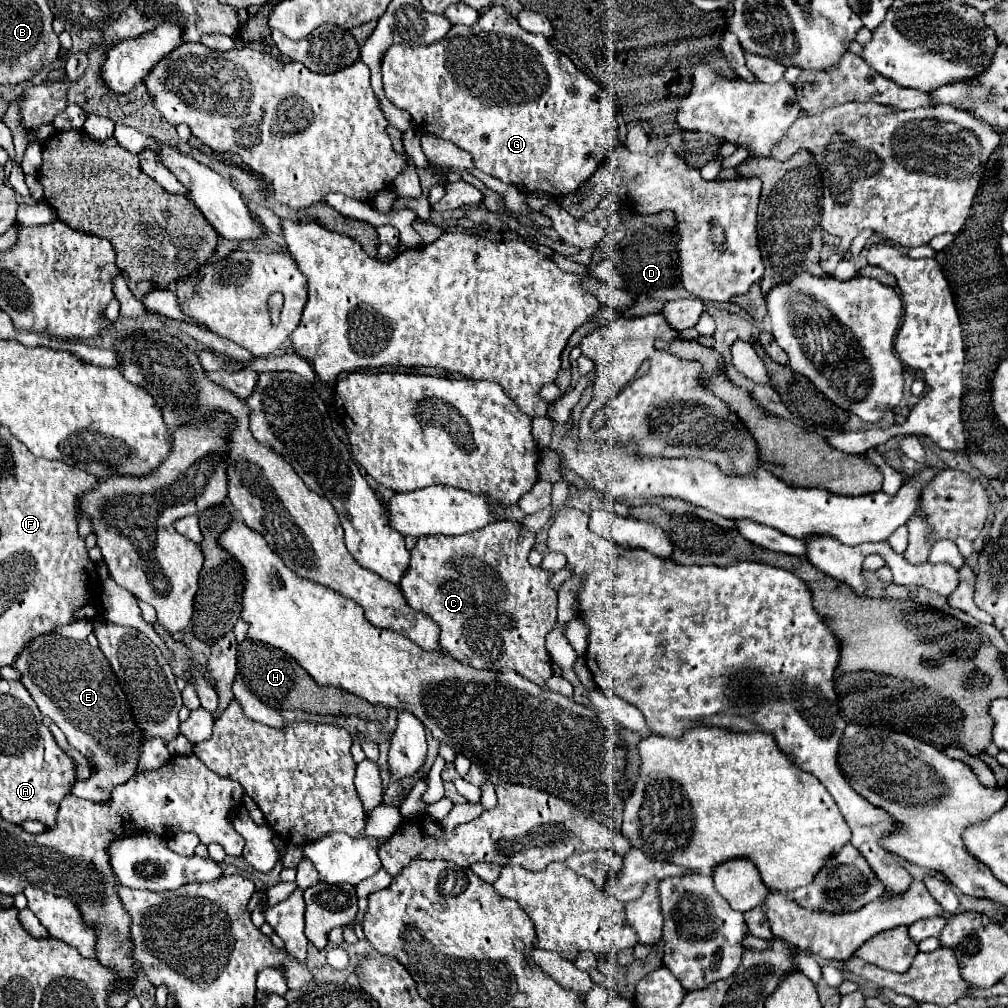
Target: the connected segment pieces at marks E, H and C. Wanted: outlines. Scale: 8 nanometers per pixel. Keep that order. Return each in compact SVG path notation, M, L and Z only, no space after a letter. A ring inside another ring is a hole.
M47 634L31 640L17 656L13 668L21 674L19 682L31 692L41 714L49 716L61 728L73 748L97 762L97 772L87 782L75 782L71 794L91 802L107 802L113 788L125 784L135 772L141 754L141 736L103 652L83 640Z
M243 640L237 648L237 674L247 684L247 688L267 706L279 710L303 710L311 714L331 714L331 716L359 716L371 722L383 722L387 718L387 708L371 704L363 698L357 698L341 688L321 686L285 652L263 642Z
M509 520L491 522L487 528L463 536L421 536L411 550L411 566L403 576L401 590L409 606L427 614L441 628L439 646L455 660L495 672L511 670L543 688L553 672L545 636L557 618L557 594L547 586L551 574L527 562L533 542L535 534Z

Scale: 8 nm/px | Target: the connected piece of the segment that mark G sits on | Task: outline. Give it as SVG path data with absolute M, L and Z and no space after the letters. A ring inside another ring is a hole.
M491 6L485 14L481 14L477 24L473 24L473 26L455 24L447 32L447 36L443 36L443 40L437 40L435 44L427 44L427 46L419 46L419 48L409 48L403 44L391 46L383 58L383 86L385 86L385 94L387 94L389 102L393 102L397 108L411 114L415 130L421 130L423 134L435 134L443 140L457 144L459 148L463 148L465 152L469 152L473 156L475 168L519 188L521 192L531 192L531 194L537 192L537 194L547 194L551 198L559 198L563 194L577 192L579 186L583 182L587 182L589 176L597 170L605 152L617 144L617 106L615 106L615 102L609 98L609 94L599 84L595 84L581 70L577 70L571 60L567 60L567 66L565 66L565 60L561 60L561 56L565 56L565 54L557 52L547 42L545 36L523 30L519 26L517 18L511 16L503 6Z

